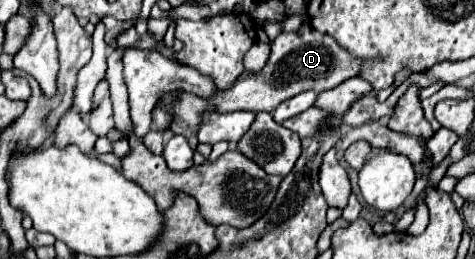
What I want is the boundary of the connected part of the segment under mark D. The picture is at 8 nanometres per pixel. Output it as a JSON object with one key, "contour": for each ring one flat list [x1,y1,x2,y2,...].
{"contour":[[280,34,274,40,274,48,266,66,258,72,244,72,230,88,218,90,220,94,232,94,232,100,238,100,238,110,252,112,272,112,280,102,296,96,304,90,324,92,344,80,358,74,358,62,352,54,346,54,338,42,324,42,320,34]]}

